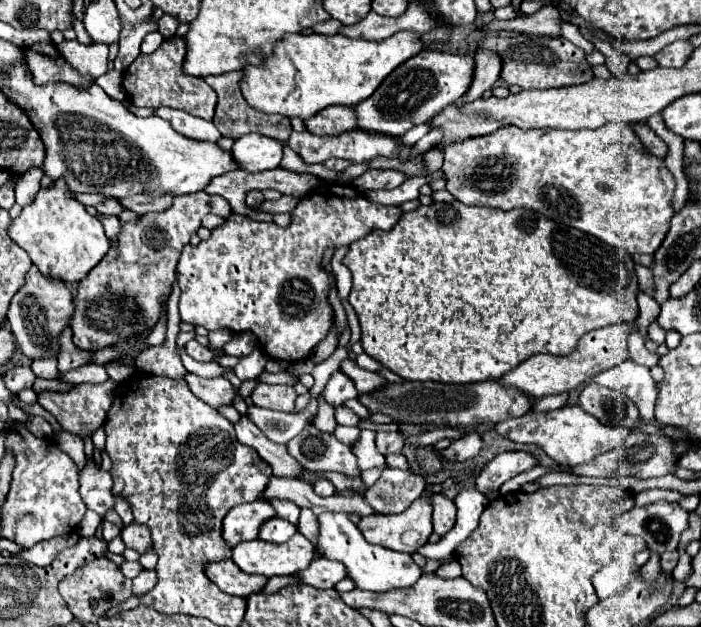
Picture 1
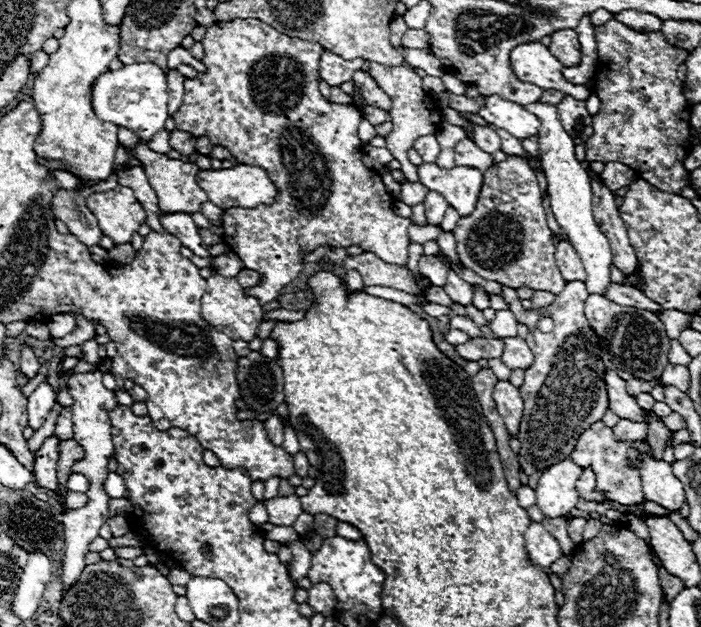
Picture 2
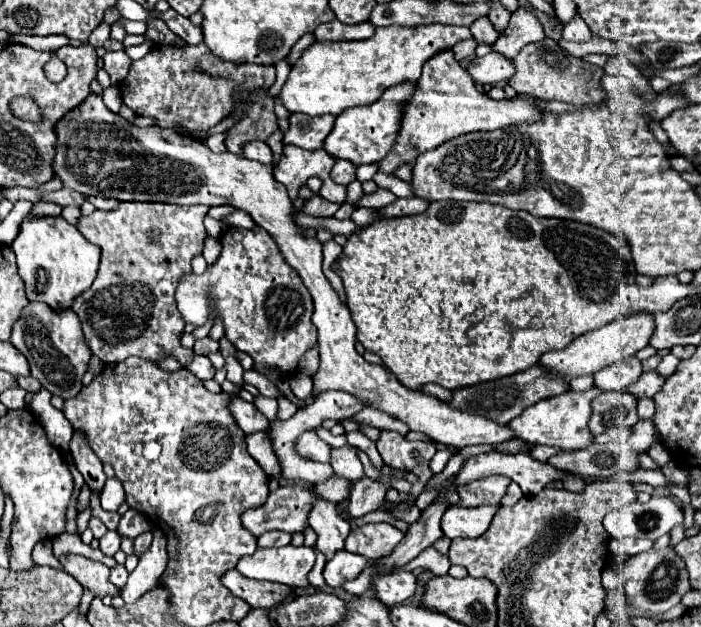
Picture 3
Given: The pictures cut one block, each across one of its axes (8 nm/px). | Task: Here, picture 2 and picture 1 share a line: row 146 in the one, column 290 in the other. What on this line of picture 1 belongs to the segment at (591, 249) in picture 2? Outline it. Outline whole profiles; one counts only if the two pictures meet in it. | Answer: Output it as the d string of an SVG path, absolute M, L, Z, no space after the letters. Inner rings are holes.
M296 532L284 544L270 544L262 540L240 542L232 548L232 562L246 574L262 574L266 578L298 574L314 558L314 546Z

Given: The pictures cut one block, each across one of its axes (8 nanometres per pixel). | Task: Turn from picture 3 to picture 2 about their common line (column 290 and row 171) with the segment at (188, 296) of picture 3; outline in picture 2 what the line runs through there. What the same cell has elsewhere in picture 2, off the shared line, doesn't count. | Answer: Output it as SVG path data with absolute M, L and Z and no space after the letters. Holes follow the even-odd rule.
M246 18L246 20L230 20L230 22L216 22L214 26L210 26L206 30L206 36L202 40L204 44L204 58L202 58L202 64L206 66L206 72L204 74L196 74L196 78L184 78L184 98L182 98L182 106L180 110L172 116L174 118L174 124L178 130L182 132L190 132L192 136L200 138L200 136L206 136L210 140L212 146L224 146L236 160L240 160L242 164L256 164L256 166L262 166L266 168L268 176L274 180L274 184L278 186L278 192L280 196L274 200L272 206L266 206L266 204L260 204L258 208L228 208L224 210L224 216L222 216L222 230L224 230L224 242L228 244L228 248L232 252L238 254L238 258L244 262L244 268L252 268L252 270L258 270L260 274L264 274L264 282L260 286L254 286L250 290L244 290L246 294L250 296L256 296L260 300L260 304L268 304L270 300L274 300L282 286L290 284L302 270L302 256L314 252L316 248L328 244L332 248L348 248L352 244L360 244L362 250L370 250L378 256L382 256L382 260L390 262L390 264L406 264L408 260L408 226L414 224L412 218L402 218L398 214L394 214L392 210L392 196L386 192L384 184L382 184L382 178L366 168L362 164L362 142L358 138L358 124L362 120L362 112L356 108L356 106L346 106L346 104L334 104L334 102L328 102L320 92L318 92L318 62L320 62L320 54L324 52L324 48L320 44L314 44L314 42L306 42L306 40L300 40L300 38L290 38L286 34L280 34L278 30L262 24L260 20L254 20L254 18Z

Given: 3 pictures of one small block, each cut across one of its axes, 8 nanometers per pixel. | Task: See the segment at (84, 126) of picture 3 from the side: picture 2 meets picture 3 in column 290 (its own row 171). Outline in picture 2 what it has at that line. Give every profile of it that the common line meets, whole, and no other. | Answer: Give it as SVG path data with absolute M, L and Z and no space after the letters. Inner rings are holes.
M234 166L226 170L200 170L198 186L208 194L208 200L218 208L254 208L258 204L272 204L278 196L278 188L268 178L268 172L260 166Z

